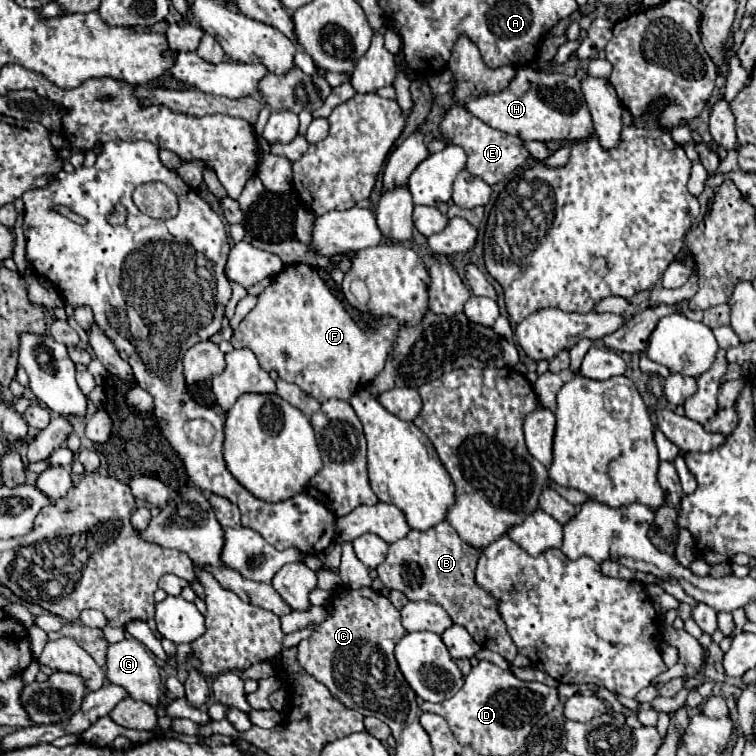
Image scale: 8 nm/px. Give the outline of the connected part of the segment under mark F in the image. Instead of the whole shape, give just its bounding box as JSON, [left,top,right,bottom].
[231,264,399,402]

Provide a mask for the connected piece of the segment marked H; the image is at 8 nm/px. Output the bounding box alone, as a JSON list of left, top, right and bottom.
[463,66,593,140]

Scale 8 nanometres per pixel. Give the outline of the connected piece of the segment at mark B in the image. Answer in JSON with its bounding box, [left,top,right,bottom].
[377,522,517,662]

